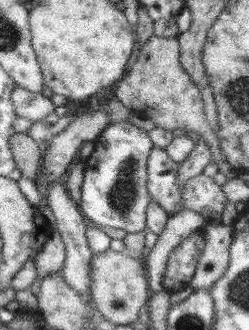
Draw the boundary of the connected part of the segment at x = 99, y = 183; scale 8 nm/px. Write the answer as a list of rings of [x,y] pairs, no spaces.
[[[129,121],[110,122],[95,141],[95,151],[84,160],[84,179],[78,206],[97,226],[116,227],[127,233],[147,227],[147,207],[151,201],[147,191],[147,159],[153,143],[148,132]]]

